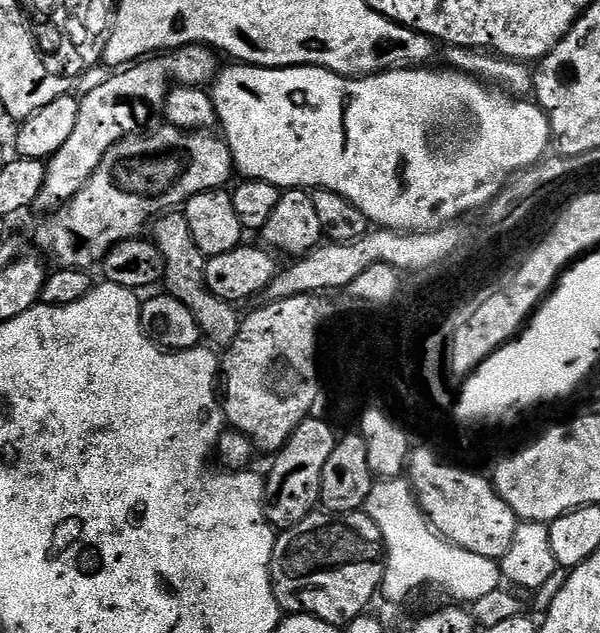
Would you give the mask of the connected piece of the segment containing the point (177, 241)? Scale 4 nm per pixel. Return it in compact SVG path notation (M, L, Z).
M178 210L168 212L165 216L159 216L153 221L154 236L152 243L157 246L166 264L164 273L165 291L174 296L188 310L192 310L192 318L196 318L198 325L202 327L203 337L211 345L222 344L228 346L236 338L240 323L240 312L229 300L221 300L212 290L206 287L206 262L208 257L196 246L196 238L192 238L192 230L188 230L188 218Z

